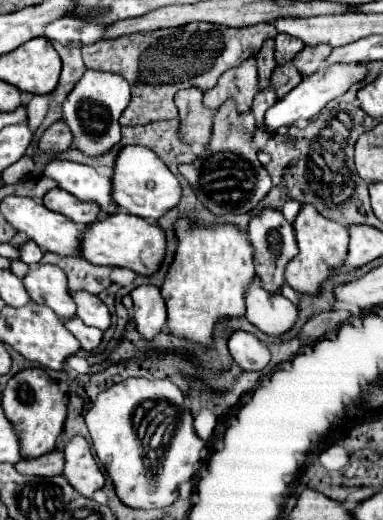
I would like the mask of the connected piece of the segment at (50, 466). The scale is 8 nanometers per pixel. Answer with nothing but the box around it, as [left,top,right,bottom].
[16,450,64,478]

